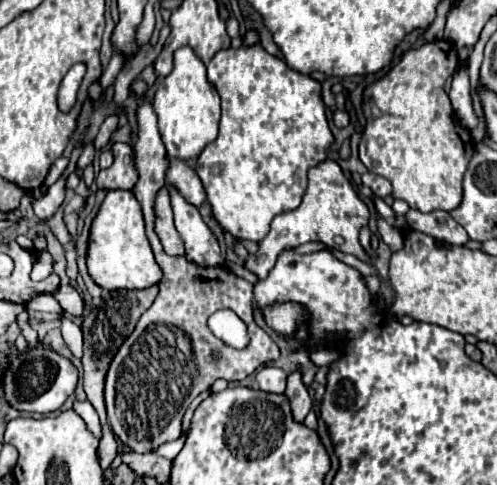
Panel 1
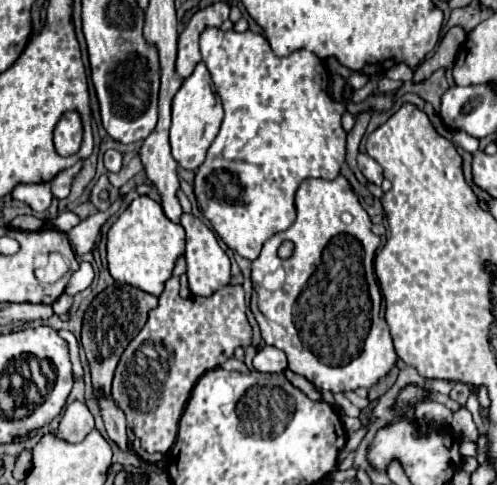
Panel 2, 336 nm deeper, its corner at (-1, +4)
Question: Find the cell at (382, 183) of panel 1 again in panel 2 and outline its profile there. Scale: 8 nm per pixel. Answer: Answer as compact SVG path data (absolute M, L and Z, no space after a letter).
M359 154L359 156L357 156L357 166L359 166L359 170L363 172L363 176L365 176L369 182L381 186L381 182L383 182L383 168L381 168L371 156Z

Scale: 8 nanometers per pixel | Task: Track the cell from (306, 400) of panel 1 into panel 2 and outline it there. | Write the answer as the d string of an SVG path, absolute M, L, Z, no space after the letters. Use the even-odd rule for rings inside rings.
M337 176L335 180L303 180L295 196L295 206L297 220L293 226L267 240L261 256L251 262L253 292L249 306L259 322L261 336L267 344L281 348L287 354L289 370L307 378L319 390L347 392L357 388L371 388L383 376L387 376L399 360L391 342L389 326L379 318L383 296L373 270L373 258L381 238L371 232L369 214L343 176ZM283 240L293 242L293 252L287 260L277 256L277 248L283 244ZM327 248L345 248L345 262L337 260L335 256L331 260L331 254L327 252L323 254Z

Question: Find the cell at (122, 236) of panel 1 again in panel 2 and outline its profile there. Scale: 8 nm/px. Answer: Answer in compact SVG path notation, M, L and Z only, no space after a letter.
M137 196L127 210L119 216L119 220L111 226L109 234L107 234L107 264L109 264L109 272L117 282L125 282L131 284L143 292L149 292L153 296L159 296L163 292L165 282L171 278L173 268L177 258L181 258L185 252L185 230L181 224L171 222L165 214L161 204L157 204L155 200L151 200L149 196Z

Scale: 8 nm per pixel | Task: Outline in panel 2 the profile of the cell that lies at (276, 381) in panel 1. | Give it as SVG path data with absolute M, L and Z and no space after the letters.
M263 346L263 348L259 348L259 352L253 358L253 366L259 372L281 374L287 368L287 356L283 354L283 350L279 350L275 346Z

